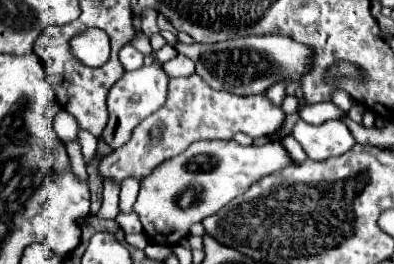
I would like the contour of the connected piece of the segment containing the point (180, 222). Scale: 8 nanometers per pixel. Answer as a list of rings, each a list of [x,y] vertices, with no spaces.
[[[233,139],[195,141],[177,157],[159,163],[159,167],[141,183],[135,213],[149,241],[175,247],[189,233],[193,223],[217,213],[237,195],[243,195],[251,183],[281,171],[291,163],[293,159],[279,139],[265,145],[239,145]]]

